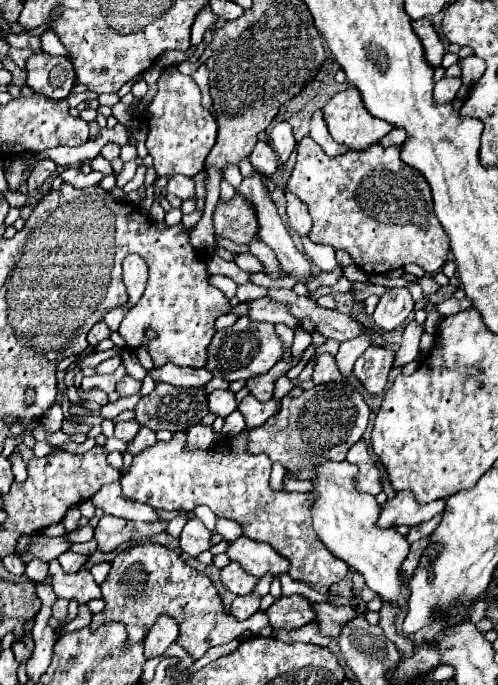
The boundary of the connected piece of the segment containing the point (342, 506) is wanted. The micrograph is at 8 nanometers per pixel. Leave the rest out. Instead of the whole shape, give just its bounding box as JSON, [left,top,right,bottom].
[312,462,410,636]

